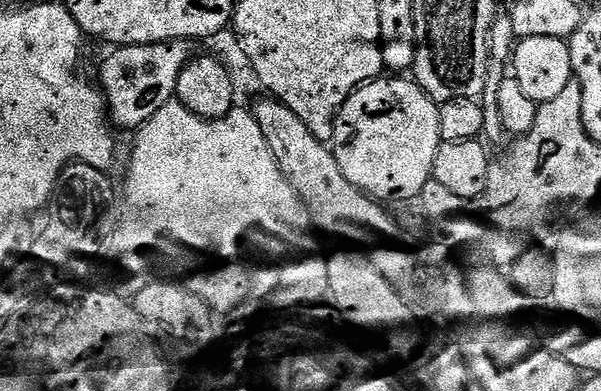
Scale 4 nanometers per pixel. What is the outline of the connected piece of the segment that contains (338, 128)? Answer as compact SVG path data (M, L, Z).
M381 76L365 82L344 102L344 107L336 113L336 123L332 133L330 149L342 168L342 176L350 180L369 198L388 204L391 198L419 199L426 180L432 178L434 156L440 147L440 107L415 80L404 76Z

